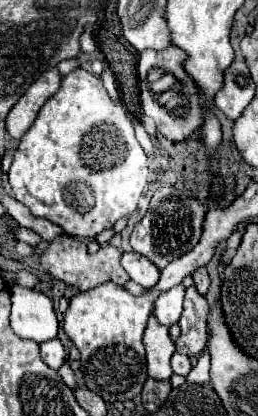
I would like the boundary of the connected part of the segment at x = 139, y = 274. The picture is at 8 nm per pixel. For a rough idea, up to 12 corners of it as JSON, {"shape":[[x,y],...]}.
{"shape":[[137,252],[123,254],[131,280],[147,290],[159,280],[159,268]]}

